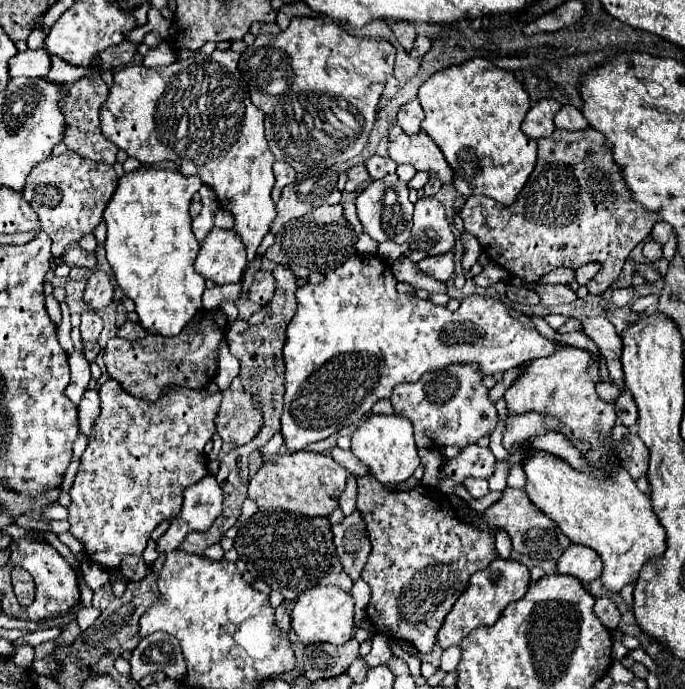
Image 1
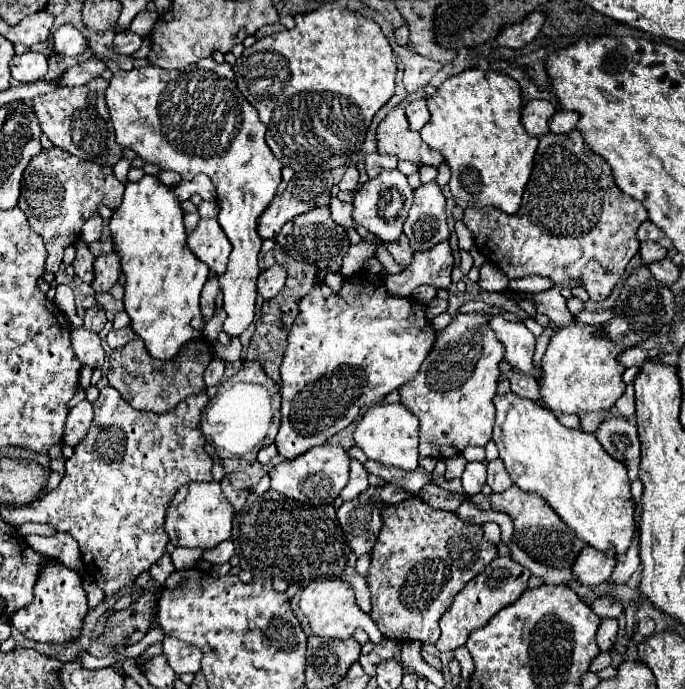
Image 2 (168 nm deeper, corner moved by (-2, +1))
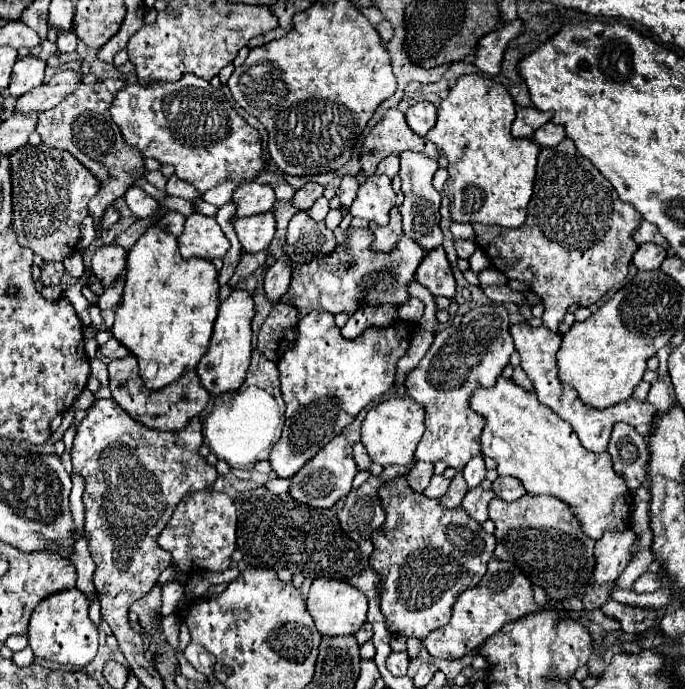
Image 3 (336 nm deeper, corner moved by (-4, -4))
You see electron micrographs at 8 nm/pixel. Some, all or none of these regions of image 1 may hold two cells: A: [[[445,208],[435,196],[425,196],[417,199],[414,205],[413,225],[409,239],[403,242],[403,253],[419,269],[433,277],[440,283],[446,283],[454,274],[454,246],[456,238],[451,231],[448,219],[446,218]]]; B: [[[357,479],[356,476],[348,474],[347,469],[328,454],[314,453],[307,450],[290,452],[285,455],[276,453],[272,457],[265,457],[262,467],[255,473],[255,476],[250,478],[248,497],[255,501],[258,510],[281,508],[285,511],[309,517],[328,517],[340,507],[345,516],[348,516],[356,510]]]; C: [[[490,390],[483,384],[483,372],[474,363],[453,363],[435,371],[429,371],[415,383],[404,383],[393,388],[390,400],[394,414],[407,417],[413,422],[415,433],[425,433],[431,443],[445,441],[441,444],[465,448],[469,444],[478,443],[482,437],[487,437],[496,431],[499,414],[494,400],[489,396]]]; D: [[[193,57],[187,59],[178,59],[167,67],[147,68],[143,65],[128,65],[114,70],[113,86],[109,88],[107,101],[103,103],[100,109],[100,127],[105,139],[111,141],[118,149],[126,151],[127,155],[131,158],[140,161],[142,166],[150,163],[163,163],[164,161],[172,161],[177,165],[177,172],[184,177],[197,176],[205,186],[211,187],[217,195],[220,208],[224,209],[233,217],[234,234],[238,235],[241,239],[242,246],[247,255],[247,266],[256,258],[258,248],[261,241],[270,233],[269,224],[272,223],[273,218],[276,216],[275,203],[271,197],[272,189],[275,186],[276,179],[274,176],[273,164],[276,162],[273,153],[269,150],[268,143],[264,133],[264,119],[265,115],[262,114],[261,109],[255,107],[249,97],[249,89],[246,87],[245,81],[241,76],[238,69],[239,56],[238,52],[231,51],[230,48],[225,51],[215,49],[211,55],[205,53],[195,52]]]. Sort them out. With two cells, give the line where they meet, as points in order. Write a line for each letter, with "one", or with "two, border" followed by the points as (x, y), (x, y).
A: two, border (452, 250), (425, 256), (417, 263)
B: two, border (348, 474), (345, 486), (337, 499), (339, 506)
C: one
D: one

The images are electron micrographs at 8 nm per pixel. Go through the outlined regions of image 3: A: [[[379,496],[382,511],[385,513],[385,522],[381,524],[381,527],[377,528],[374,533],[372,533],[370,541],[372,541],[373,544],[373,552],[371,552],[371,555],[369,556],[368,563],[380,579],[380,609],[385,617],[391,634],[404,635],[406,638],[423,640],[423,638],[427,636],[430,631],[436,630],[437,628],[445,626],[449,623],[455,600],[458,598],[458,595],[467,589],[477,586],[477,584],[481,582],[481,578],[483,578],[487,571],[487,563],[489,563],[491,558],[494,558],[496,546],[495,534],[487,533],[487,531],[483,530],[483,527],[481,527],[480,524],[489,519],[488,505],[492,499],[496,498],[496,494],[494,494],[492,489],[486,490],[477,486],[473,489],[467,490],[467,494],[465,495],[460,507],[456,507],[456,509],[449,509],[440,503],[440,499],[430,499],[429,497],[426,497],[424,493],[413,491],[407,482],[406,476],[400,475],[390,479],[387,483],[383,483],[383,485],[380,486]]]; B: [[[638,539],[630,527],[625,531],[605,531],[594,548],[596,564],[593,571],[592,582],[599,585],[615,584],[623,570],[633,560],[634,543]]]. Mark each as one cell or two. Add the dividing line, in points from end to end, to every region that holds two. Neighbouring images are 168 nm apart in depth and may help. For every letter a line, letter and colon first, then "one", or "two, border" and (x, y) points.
A: two, border (460, 507), (470, 515), (480, 523)
B: one

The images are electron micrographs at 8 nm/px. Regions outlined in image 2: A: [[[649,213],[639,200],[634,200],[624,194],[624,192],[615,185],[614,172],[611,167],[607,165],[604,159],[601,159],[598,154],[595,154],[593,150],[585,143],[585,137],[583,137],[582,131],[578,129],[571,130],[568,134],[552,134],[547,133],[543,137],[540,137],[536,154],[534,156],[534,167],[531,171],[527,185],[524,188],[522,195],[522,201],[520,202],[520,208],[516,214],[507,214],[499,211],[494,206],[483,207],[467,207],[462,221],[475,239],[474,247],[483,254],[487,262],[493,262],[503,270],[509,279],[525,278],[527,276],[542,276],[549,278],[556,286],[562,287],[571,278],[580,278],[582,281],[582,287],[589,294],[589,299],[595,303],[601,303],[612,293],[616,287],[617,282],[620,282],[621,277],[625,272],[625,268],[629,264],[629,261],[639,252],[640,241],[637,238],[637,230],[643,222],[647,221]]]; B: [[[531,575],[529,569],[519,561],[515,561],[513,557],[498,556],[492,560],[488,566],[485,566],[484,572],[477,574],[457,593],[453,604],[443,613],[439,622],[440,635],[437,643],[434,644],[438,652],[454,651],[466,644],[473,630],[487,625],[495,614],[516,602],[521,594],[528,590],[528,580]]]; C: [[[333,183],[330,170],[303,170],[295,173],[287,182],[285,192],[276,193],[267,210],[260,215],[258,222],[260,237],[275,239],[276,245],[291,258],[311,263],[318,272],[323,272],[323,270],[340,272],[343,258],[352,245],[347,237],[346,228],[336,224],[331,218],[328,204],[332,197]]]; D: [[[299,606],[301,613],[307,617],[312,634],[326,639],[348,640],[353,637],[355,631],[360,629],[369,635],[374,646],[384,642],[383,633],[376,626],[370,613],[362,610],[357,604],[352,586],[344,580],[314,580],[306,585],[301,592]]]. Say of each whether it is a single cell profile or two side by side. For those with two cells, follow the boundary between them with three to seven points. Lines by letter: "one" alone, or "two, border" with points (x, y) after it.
A: one
B: one
C: two, border (327, 206), (313, 207), (292, 217), (273, 238)
D: one

